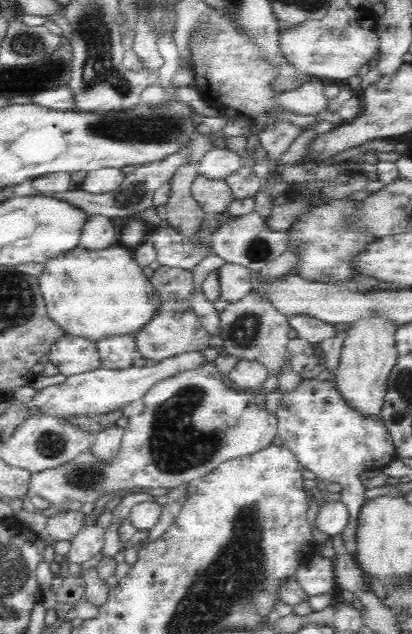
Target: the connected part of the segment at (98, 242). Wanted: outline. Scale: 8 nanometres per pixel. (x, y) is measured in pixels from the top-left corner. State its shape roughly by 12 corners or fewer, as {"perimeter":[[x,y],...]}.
{"perimeter":[[86,218],[79,245],[104,250],[117,244],[110,218]]}

